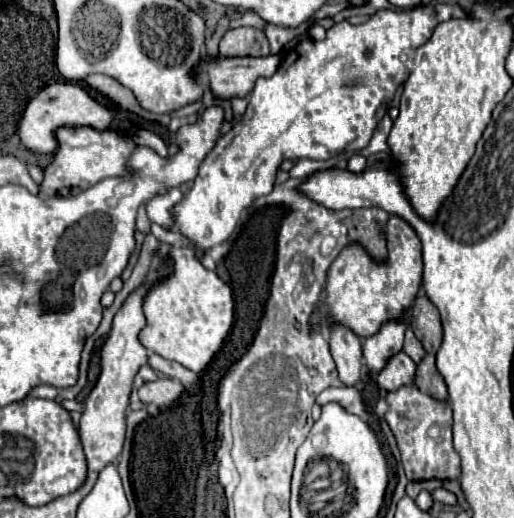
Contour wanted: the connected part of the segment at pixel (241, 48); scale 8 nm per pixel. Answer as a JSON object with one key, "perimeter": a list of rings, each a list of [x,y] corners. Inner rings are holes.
{"perimeter":[[[239,27],[229,29],[219,45],[219,55],[237,57],[237,55],[249,55],[249,57],[267,57],[269,41],[261,29],[255,27]]]}

